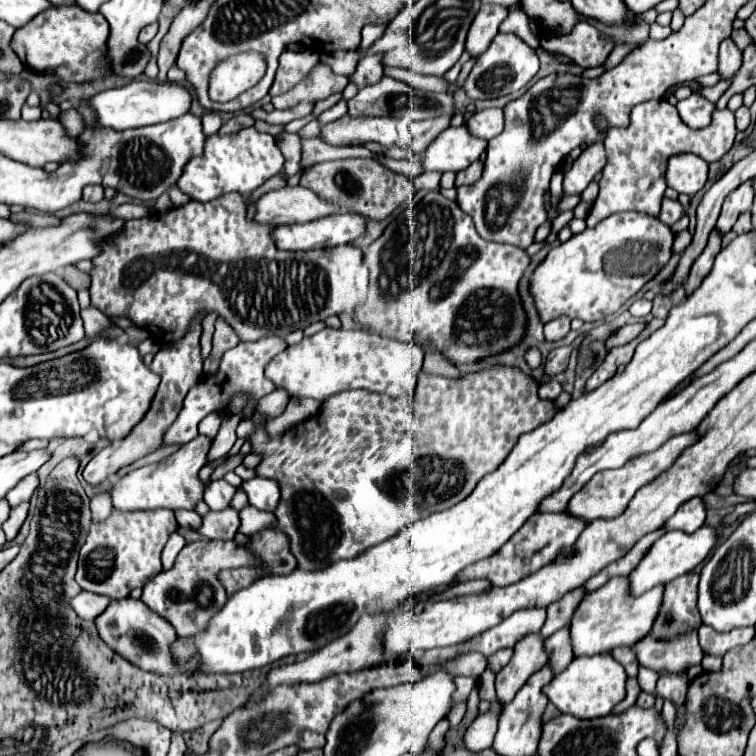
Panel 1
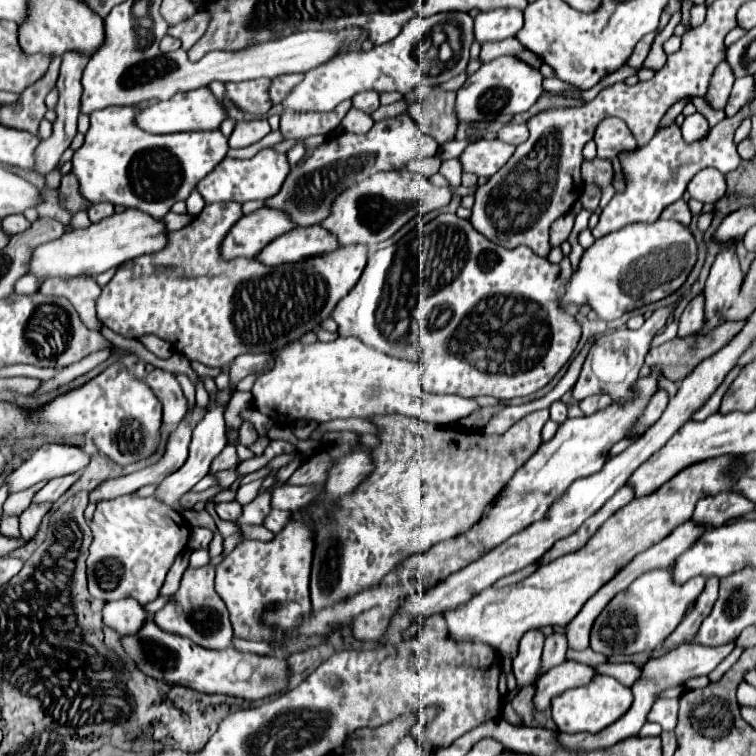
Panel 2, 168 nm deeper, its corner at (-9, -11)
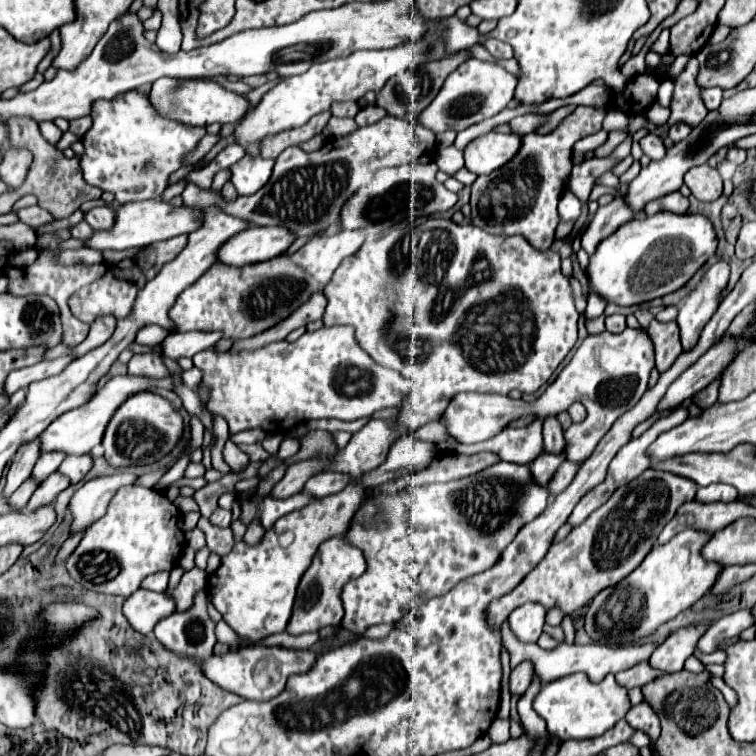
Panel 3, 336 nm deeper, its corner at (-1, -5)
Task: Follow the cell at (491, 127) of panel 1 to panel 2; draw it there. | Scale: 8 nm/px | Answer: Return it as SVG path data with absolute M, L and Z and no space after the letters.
M508 123L504 125L500 131L498 131L498 139L506 141L506 143L514 143L514 145L520 145L528 139L528 127L522 123L522 125L516 125L516 123Z

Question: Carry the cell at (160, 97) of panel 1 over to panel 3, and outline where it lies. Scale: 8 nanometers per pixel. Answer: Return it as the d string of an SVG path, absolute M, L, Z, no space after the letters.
M162 77L152 85L150 103L166 119L172 119L172 121L178 121L184 125L200 125L200 127L208 127L212 123L222 123L222 125L234 123L234 121L242 119L244 113L248 111L248 101L244 95L232 93L232 91L224 89L222 85L208 81L208 79Z

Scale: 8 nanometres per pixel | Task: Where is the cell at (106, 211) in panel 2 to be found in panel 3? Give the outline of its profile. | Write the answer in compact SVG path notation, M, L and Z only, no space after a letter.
M94 207L84 215L84 221L92 229L110 229L114 225L114 211L110 207Z

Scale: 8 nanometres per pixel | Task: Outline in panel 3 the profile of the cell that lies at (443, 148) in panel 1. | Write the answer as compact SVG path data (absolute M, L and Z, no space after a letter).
M490 131L482 137L470 141L464 149L466 169L476 175L492 173L494 169L502 167L510 161L520 147L520 137L512 133L498 133Z

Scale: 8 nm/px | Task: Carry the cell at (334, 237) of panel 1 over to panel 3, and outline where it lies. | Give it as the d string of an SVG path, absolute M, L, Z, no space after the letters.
M250 227L234 235L218 251L218 259L226 265L244 267L250 263L260 263L278 255L284 255L296 235L286 227Z

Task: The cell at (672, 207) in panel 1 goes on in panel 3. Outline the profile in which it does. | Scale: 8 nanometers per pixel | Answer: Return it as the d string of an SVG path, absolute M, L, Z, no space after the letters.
M680 191L668 193L664 197L658 197L646 205L646 213L658 213L658 211L674 211L674 213L686 213L688 211L688 199L680 195Z

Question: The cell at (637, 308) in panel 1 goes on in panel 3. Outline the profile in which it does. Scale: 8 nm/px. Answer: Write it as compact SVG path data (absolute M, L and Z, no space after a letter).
M610 315L610 317L606 317L606 329L608 331L612 331L612 333L620 333L620 331L624 331L624 327L626 327L626 317L624 315Z

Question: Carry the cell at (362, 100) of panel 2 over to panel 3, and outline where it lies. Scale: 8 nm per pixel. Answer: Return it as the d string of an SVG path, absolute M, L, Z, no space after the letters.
M340 101L332 105L332 115L336 117L356 117L360 111L360 105L356 101Z

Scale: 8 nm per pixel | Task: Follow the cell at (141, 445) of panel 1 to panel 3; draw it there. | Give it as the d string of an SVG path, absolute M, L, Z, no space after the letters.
M154 351L154 353L146 353L146 355L134 355L128 363L128 375L162 379L168 375L168 369L162 365L160 355Z

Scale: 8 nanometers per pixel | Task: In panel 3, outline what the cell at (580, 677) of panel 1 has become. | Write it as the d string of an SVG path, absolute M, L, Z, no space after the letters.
M584 673L566 675L554 683L542 685L540 693L534 699L536 713L546 721L546 727L552 735L562 741L568 739L592 739L612 729L630 709L628 689L614 681L614 675L606 675L600 683L588 681Z

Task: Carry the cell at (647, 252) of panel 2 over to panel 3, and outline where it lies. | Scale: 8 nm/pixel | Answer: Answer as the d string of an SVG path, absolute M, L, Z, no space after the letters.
M658 211L656 215L632 219L606 237L590 257L586 275L592 291L608 303L636 305L680 289L714 255L716 245L716 233L704 215Z

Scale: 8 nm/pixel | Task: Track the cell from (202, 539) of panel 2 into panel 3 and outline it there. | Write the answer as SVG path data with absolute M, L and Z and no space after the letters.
M196 527L196 529L192 529L192 531L186 531L186 543L192 547L192 549L202 549L204 545L206 545L206 541L204 541L204 533Z

